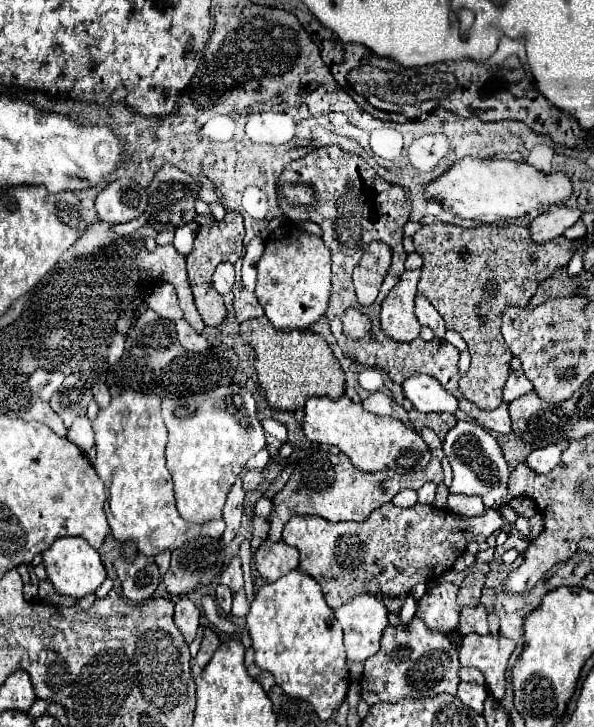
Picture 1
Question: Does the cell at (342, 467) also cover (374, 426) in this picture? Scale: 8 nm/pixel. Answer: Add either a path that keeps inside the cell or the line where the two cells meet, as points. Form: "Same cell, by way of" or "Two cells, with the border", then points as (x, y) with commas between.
Two cells, with the border (340, 452), (347, 455), (357, 469), (369, 473), (391, 470), (400, 474), (409, 474), (416, 470), (424, 469), (432, 458)

